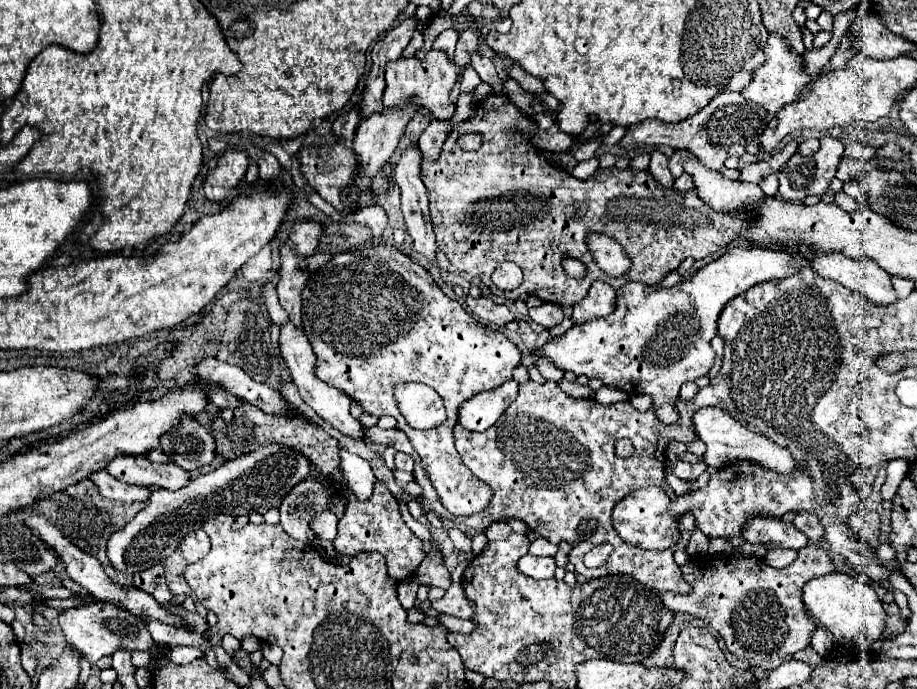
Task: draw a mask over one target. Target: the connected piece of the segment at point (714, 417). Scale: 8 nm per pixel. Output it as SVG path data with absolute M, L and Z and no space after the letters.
M700 408L694 418L692 418L692 424L696 428L696 434L702 438L702 442L706 444L706 453L704 454L704 462L707 466L712 468L721 469L734 462L734 460L754 460L770 470L776 470L776 472L782 472L782 474L788 474L788 472L794 472L796 464L790 456L790 452L786 452L786 448L778 448L772 440L764 438L762 434L756 434L752 430L748 430L746 426L738 424L730 414L726 414L724 410L720 408Z

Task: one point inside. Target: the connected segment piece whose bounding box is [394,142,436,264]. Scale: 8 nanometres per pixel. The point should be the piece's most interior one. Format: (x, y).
(407, 172)

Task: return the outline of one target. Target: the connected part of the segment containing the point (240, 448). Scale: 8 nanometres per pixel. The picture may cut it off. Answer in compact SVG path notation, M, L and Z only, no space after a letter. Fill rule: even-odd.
M244 402L236 410L222 410L210 430L214 432L214 438L218 444L218 454L222 454L226 458L234 458L244 452L252 452L254 448L262 446L264 442L280 442L280 444L298 448L298 452L306 454L306 458L310 458L314 468L318 468L322 474L332 474L340 468L340 442L334 436L330 436L324 428L314 426L304 420L286 420L286 416L266 414L248 402Z

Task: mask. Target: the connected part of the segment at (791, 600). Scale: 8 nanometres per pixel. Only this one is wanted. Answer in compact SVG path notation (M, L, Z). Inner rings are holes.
M808 544L806 548L802 548L798 552L798 558L790 566L786 566L782 570L776 570L776 568L768 566L764 562L764 558L756 558L756 556L744 558L744 556L736 556L736 554L732 554L732 556L692 558L690 562L680 566L680 570L682 570L682 576L686 578L686 582L692 584L694 592L690 596L672 594L672 592L660 592L662 604L666 608L670 608L672 612L686 612L686 614L698 616L700 620L704 620L704 624L712 626L724 638L728 650L738 660L748 662L750 666L760 666L764 670L778 668L780 664L792 660L796 652L800 652L802 648L810 646L812 634L816 630L816 624L810 620L808 612L804 610L802 588L812 578L836 572L836 568L834 568L830 556L826 554L826 550L816 546L816 544Z

